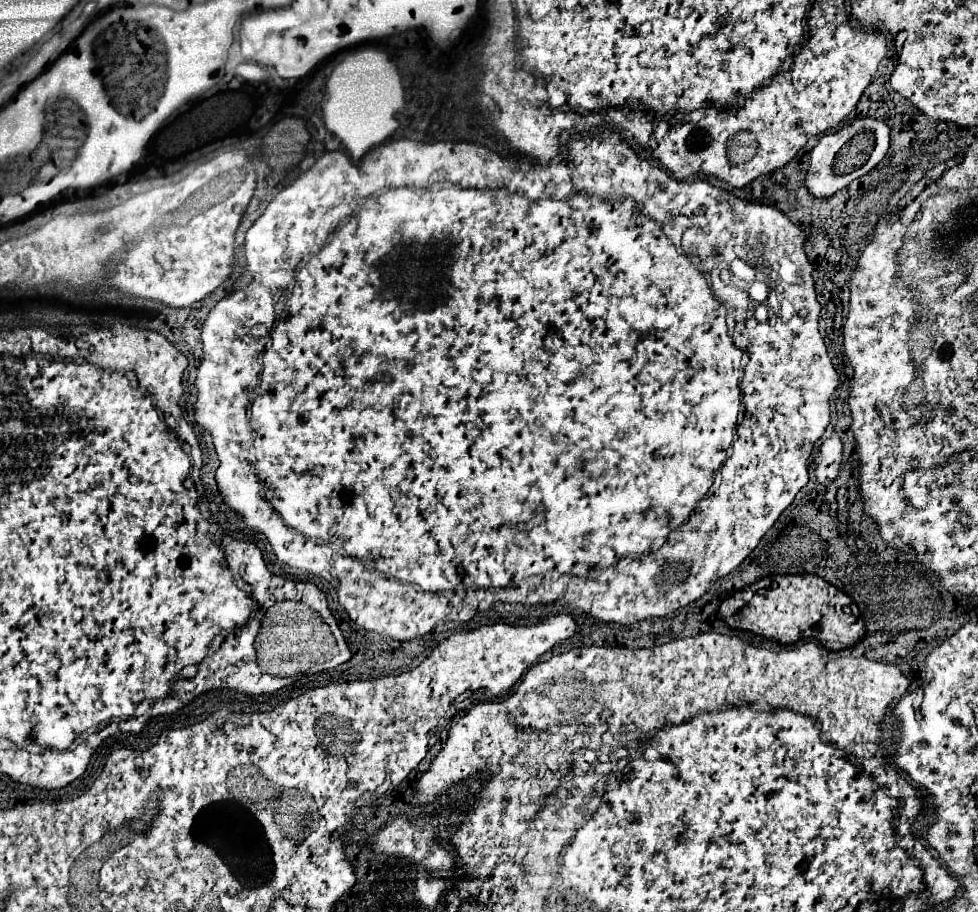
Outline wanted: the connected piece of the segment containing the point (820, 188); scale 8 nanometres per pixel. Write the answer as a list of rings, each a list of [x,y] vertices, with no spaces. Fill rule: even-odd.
[[[857,118],[841,130],[827,134],[819,140],[819,144],[811,152],[811,164],[805,178],[805,186],[817,198],[833,196],[835,192],[847,188],[859,176],[871,172],[889,150],[889,132],[891,128],[885,120],[879,118]]]

